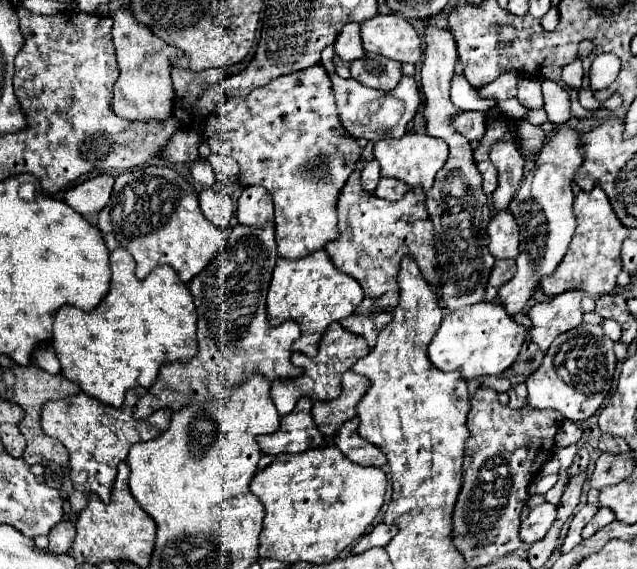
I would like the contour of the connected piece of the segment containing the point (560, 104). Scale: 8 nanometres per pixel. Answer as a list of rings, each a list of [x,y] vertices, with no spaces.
[[[541,79],[543,97],[545,97],[545,111],[548,121],[561,125],[571,117],[571,100],[569,93],[555,81]]]

